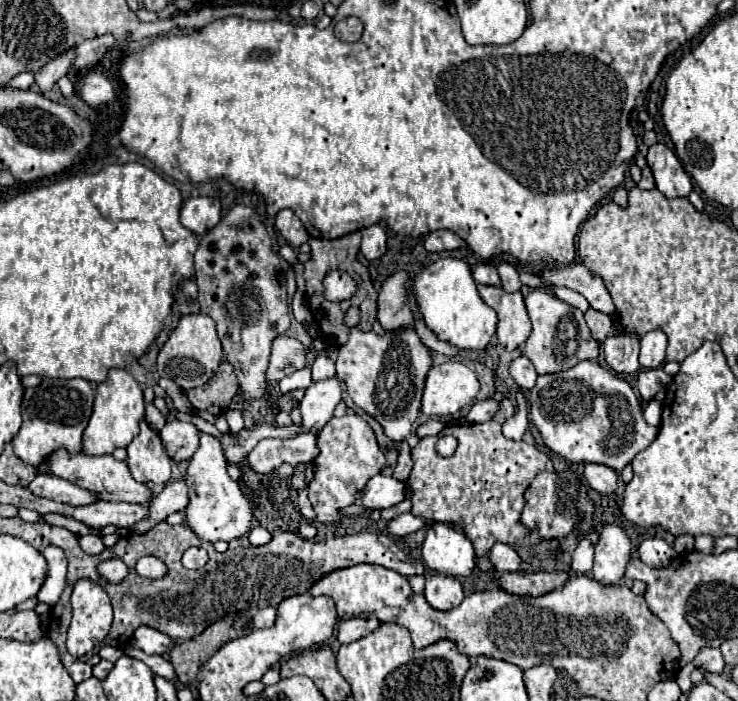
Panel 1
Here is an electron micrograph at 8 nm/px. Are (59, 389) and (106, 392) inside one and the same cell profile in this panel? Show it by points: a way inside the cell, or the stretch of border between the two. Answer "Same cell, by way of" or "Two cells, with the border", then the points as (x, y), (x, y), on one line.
Two cells, with the border (81, 451), (83, 432), (85, 431), (85, 428), (89, 423), (89, 418), (92, 414), (95, 399), (95, 386)

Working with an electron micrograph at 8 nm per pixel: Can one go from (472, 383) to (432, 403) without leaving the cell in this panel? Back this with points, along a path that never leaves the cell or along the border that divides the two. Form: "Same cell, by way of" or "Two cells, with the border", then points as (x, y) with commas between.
Same cell, by way of (452, 385), (430, 400)

